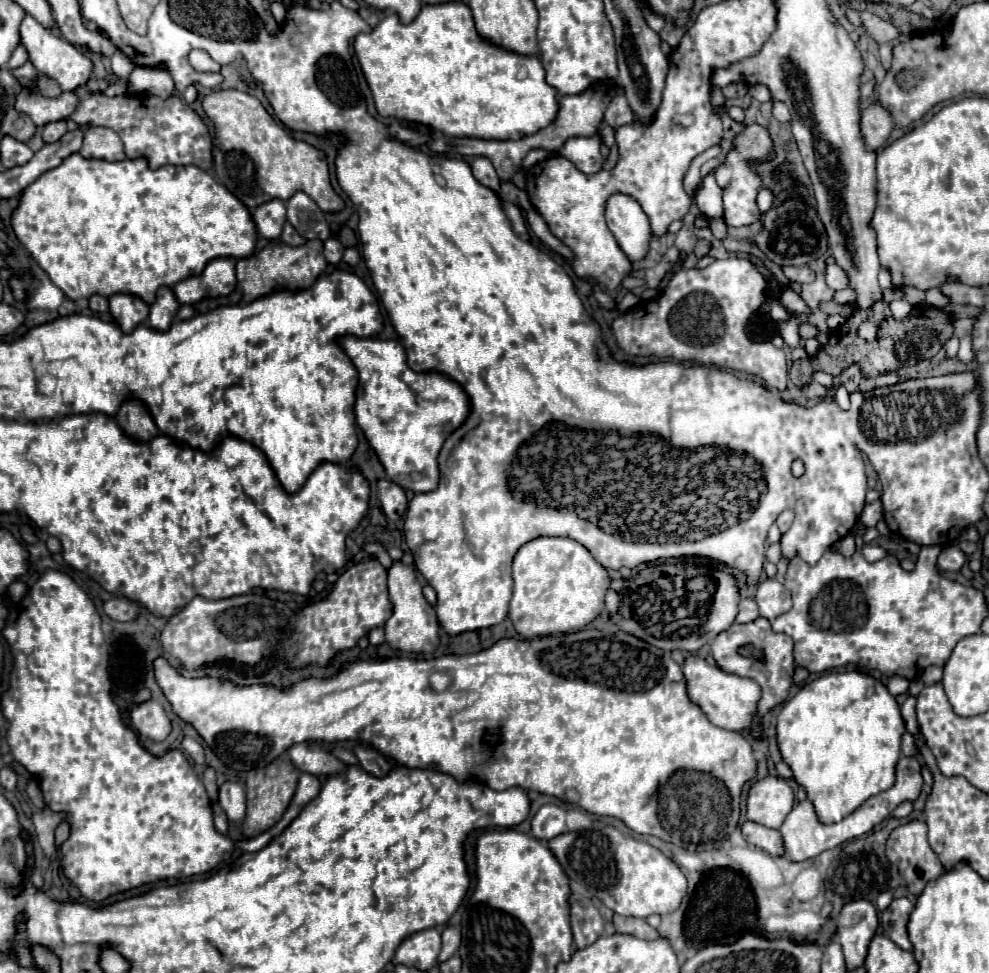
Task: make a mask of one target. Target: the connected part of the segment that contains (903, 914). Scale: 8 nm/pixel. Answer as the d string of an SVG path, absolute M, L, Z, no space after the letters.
M900 897L900 899L894 899L888 905L888 909L880 915L880 925L884 929L884 935L888 935L896 945L900 945L906 951L912 951L912 943L906 931L912 909L914 905L906 897Z

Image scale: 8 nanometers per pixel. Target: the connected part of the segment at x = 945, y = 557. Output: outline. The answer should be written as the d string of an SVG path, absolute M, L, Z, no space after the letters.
M948 547L938 557L938 567L942 571L960 571L960 567L968 561L966 553L960 547Z

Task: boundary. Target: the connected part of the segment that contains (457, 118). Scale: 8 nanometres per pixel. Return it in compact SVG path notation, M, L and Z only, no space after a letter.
M462 1L422 5L418 17L408 25L400 23L400 17L392 13L372 33L358 35L354 51L382 117L422 123L451 138L518 140L550 125L558 113L558 93L546 83L540 57L512 53L482 39L474 27L470 7Z

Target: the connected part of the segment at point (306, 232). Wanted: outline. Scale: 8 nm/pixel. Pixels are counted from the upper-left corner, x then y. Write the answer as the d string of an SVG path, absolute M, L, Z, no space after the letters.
M302 191L294 193L288 201L288 221L292 227L306 239L328 239L330 237L330 227L324 219L324 213L320 207Z

